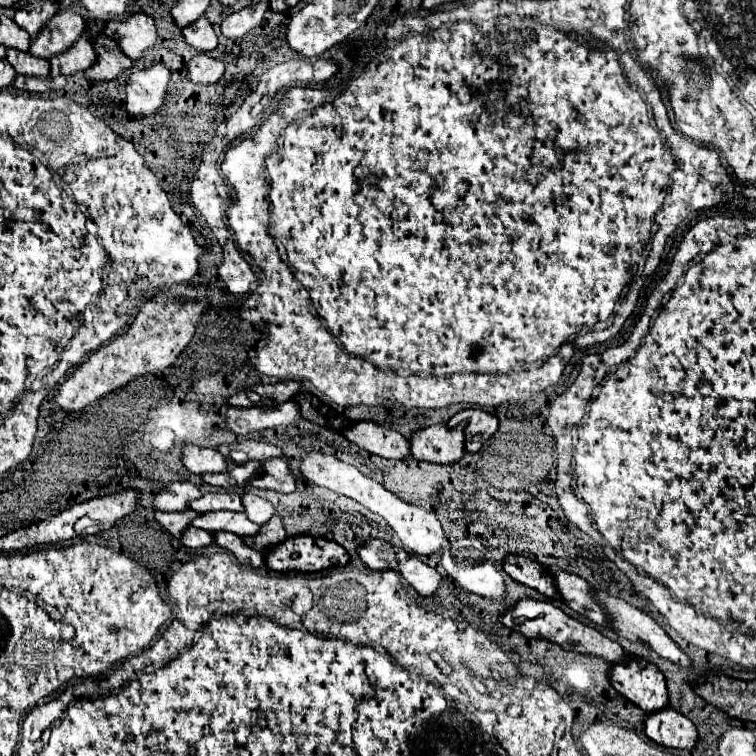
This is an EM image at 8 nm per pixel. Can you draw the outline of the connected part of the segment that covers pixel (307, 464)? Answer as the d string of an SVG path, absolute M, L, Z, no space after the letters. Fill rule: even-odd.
M305 452L301 456L301 462L299 462L299 472L309 484L317 484L317 486L329 488L337 494L343 494L347 498L353 498L359 504L363 504L365 508L369 508L371 512L385 518L385 522L395 530L395 534L399 536L403 546L409 548L411 552L427 556L427 554L439 552L443 548L445 534L443 534L441 524L439 524L439 520L433 512L403 502L393 492L389 492L383 484L379 484L379 482L367 478L365 474L361 474L355 466L345 464L345 462L337 460L335 456L327 456L327 454L321 454L321 452Z

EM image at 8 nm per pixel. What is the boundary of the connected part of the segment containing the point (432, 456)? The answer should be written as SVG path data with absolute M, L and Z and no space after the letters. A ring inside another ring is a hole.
M445 424L427 426L411 434L411 456L435 464L453 464L465 454L463 440L461 428L449 430Z

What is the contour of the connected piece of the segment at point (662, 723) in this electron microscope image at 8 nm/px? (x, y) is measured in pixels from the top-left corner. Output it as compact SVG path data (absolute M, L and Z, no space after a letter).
M665 706L659 712L647 714L643 722L643 730L649 740L667 746L667 748L687 748L691 750L697 742L697 730L693 722L685 716L673 712L673 708Z

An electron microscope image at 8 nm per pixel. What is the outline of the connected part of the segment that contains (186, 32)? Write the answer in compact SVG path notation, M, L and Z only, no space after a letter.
M199 18L193 24L183 28L183 38L187 44L191 44L197 50L213 50L217 46L217 34L213 32L213 26L207 18Z

